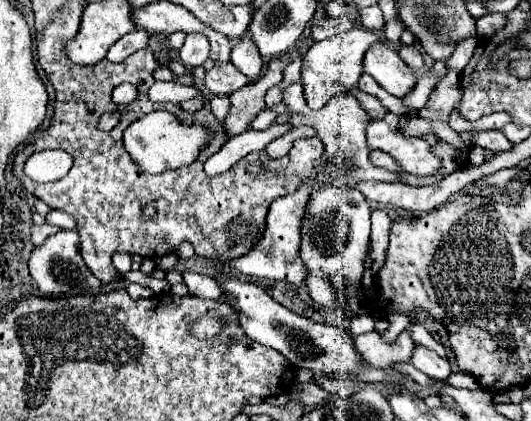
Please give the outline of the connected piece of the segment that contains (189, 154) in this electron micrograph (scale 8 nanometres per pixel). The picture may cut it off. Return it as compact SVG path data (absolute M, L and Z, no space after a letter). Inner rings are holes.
M156 110L138 118L124 130L124 146L142 170L150 174L162 174L166 170L176 170L192 164L192 160L196 160L212 136L214 134L210 134L210 130L200 124L186 124L168 110Z

